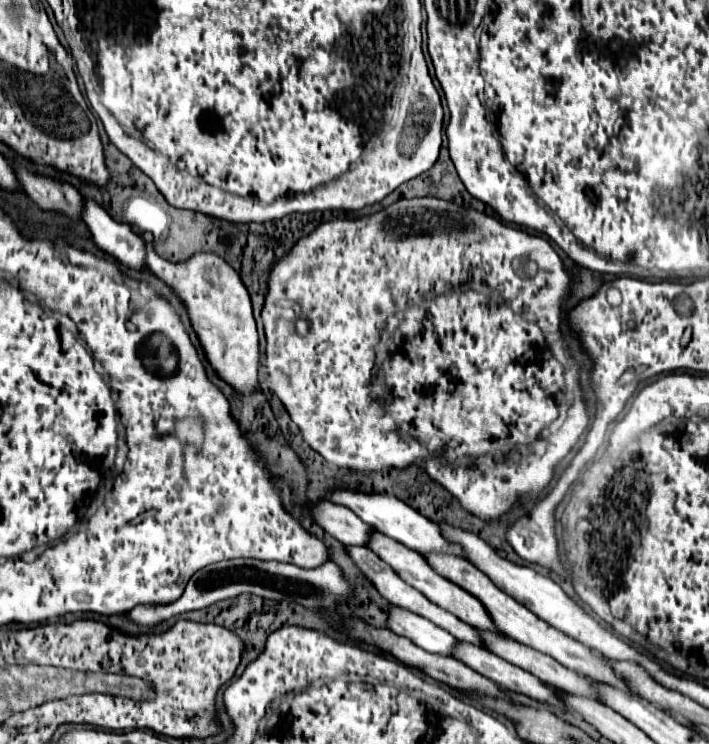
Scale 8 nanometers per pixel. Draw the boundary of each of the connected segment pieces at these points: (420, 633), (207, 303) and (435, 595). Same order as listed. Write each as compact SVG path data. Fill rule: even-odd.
M389 605L387 613L387 629L391 629L393 633L409 637L411 641L415 641L415 645L429 653L451 655L457 639L451 637L451 633L447 633L445 629L439 629L429 619L423 619L421 615L415 615L397 605Z
M149 233L141 237L145 241L149 269L161 281L165 281L185 305L191 327L199 337L209 365L215 369L219 379L235 389L235 393L253 395L259 389L259 337L253 319L251 299L245 285L239 281L239 273L235 273L235 269L231 269L223 259L217 259L213 255L209 257L207 253L197 253L181 263L169 263L155 253ZM211 267L217 269L219 281L205 285L205 275Z
M375 531L375 533L369 535L369 541L367 541L365 547L371 549L375 555L383 557L383 561L387 561L387 565L391 565L391 567L395 569L395 573L399 573L399 577L403 577L403 581L407 581L407 585L419 589L427 599L435 601L435 605L447 609L449 613L455 613L455 617L459 617L461 621L467 621L467 625L471 625L471 627L487 629L487 631L497 631L497 627L493 625L493 621L491 621L491 617L487 615L485 607L483 607L471 593L467 593L465 589L461 589L459 585L451 583L449 579L437 575L417 551L407 549L403 543L391 539L391 537L387 537L387 535L379 533L379 531Z

